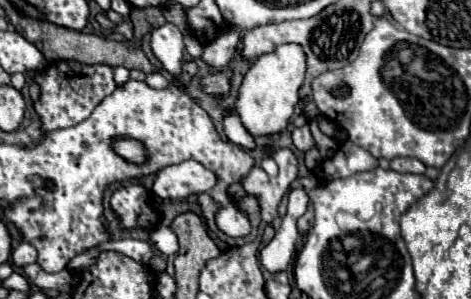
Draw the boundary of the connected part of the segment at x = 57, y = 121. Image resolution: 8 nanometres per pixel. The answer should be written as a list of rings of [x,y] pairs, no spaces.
[[[61,61],[43,70],[35,76],[35,82],[41,86],[41,98],[35,102],[35,110],[41,116],[43,130],[57,130],[75,126],[85,120],[93,108],[115,90],[113,68],[107,65],[86,65],[73,61]]]

